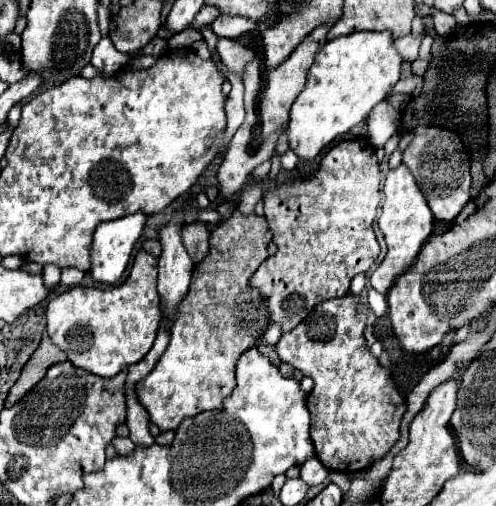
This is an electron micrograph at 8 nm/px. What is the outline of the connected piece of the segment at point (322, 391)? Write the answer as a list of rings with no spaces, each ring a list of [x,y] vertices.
[[[346,294],[342,298],[320,302],[290,334],[284,334],[274,346],[282,362],[292,364],[304,376],[310,376],[314,388],[307,398],[311,414],[310,436],[316,448],[316,456],[328,470],[336,472],[360,472],[388,454],[394,442],[400,438],[400,420],[406,410],[406,400],[396,388],[396,380],[388,368],[370,352],[364,326],[368,318],[368,308],[354,296]]]

